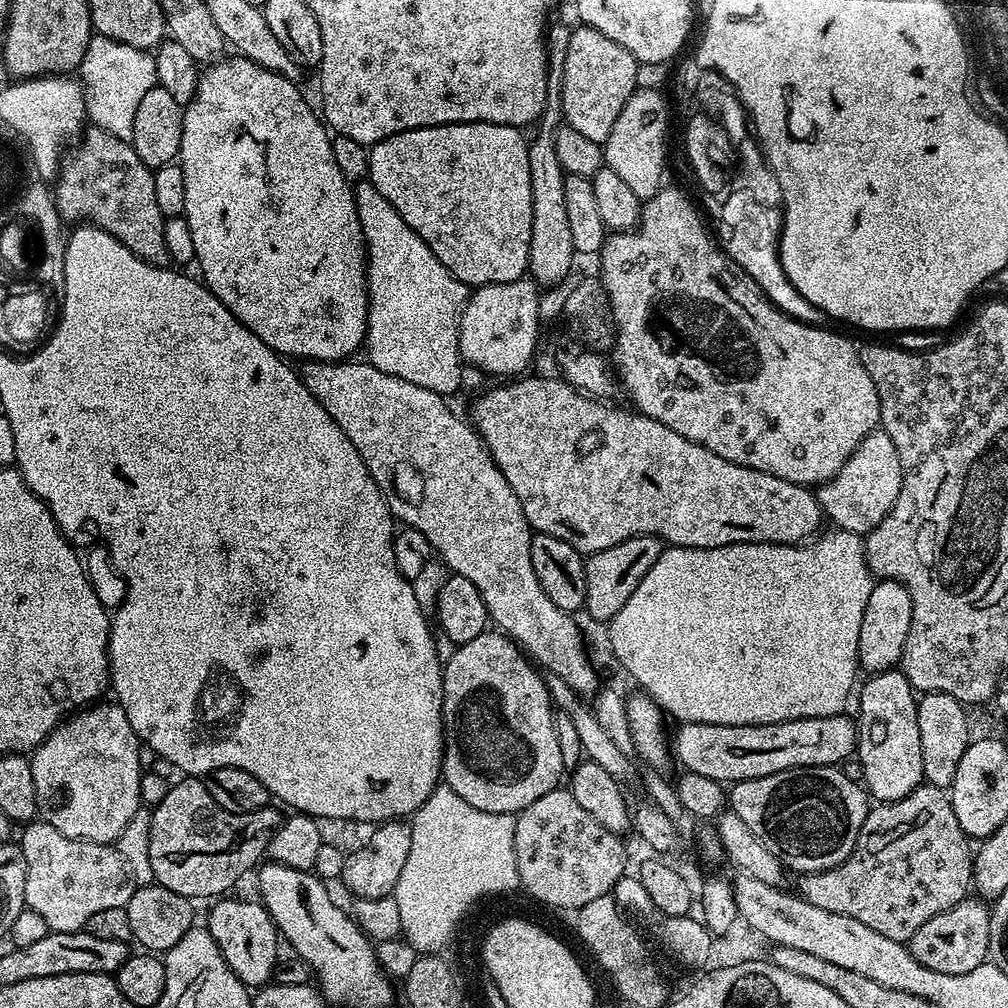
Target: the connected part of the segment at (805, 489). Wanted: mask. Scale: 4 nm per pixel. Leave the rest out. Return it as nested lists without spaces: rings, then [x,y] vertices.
[[[528,376],[504,382],[501,388],[492,388],[484,392],[476,400],[472,408],[470,423],[480,434],[485,448],[492,456],[492,461],[502,470],[506,482],[510,482],[510,490],[518,494],[518,502],[522,506],[522,514],[526,514],[528,524],[536,532],[545,532],[554,538],[562,538],[562,542],[570,542],[581,554],[591,554],[610,550],[618,546],[618,542],[626,542],[635,536],[657,536],[665,545],[673,548],[717,548],[731,544],[799,544],[815,537],[821,531],[822,513],[816,501],[816,493],[811,487],[786,482],[786,478],[774,478],[774,474],[766,474],[762,470],[754,470],[746,466],[738,466],[734,462],[726,462],[726,458],[718,458],[701,444],[682,438],[682,434],[674,434],[670,426],[662,426],[641,412],[624,408],[615,408],[600,398],[585,396],[573,384],[563,378],[555,380],[552,376]]]

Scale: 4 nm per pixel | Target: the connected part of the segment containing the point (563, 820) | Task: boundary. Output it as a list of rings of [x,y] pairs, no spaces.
[[[558,786],[550,794],[542,794],[538,802],[530,802],[516,816],[514,826],[514,858],[518,862],[520,888],[528,891],[540,904],[548,908],[575,910],[586,906],[594,898],[609,895],[616,883],[626,874],[628,852],[617,833],[606,830],[598,818],[593,818],[578,806],[574,794],[564,786]]]

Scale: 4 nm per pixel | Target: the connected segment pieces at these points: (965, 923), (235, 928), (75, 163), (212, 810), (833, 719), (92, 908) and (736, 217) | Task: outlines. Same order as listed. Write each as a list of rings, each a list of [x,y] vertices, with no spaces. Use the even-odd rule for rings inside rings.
[[[966,899],[958,906],[930,918],[926,926],[921,926],[918,934],[906,941],[910,954],[914,954],[914,958],[930,970],[938,970],[942,974],[970,974],[974,966],[989,959],[991,917],[989,905],[983,899]]]
[[[220,898],[213,903],[216,905],[208,912],[207,930],[238,979],[249,986],[263,986],[273,979],[276,970],[278,959],[276,924],[263,903],[255,899],[254,901],[228,899],[232,898]]]
[[[95,126],[89,127],[83,133],[83,140],[84,144],[77,143],[75,145],[77,148],[68,157],[65,155],[59,161],[60,173],[56,176],[56,184],[54,183],[54,195],[61,221],[87,222],[91,227],[101,228],[114,238],[118,238],[118,242],[126,245],[133,254],[142,258],[147,264],[156,264],[159,268],[169,267],[164,233],[166,218],[162,210],[158,210],[158,202],[154,202],[153,169],[144,165],[142,158],[138,158],[129,141],[114,138],[114,134],[106,134],[106,130]]]
[[[180,778],[177,784],[175,781],[166,798],[150,812],[149,852],[155,883],[187,898],[220,898],[231,893],[228,891],[265,859],[270,838],[282,827],[281,809],[275,807],[253,812],[222,810],[210,798],[203,779]]]
[[[848,714],[819,716],[787,720],[773,724],[747,724],[746,726],[718,726],[710,722],[681,723],[670,740],[670,748],[680,759],[680,768],[686,772],[702,774],[702,778],[714,778],[731,786],[738,780],[766,778],[766,774],[778,774],[795,768],[831,768],[845,763],[855,753],[858,724]]]
[[[42,819],[23,825],[18,843],[26,858],[24,907],[46,921],[50,932],[79,932],[87,929],[90,918],[102,910],[127,905],[138,885],[116,846],[66,838]]]
[[[731,192],[723,197],[724,209],[720,212],[720,236],[718,235],[728,259],[752,283],[757,284],[781,312],[794,320],[801,320],[803,324],[810,324],[813,328],[825,327],[830,317],[806,298],[802,298],[790,278],[786,278],[786,270],[780,261],[781,209],[777,205],[775,208],[774,205],[767,204],[762,197],[755,196],[752,192]]]

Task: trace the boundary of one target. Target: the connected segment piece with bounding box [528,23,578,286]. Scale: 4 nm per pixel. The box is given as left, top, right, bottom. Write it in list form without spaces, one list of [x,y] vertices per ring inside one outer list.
[[[553,23],[546,32],[548,49],[548,97],[544,103],[544,114],[538,121],[540,133],[531,137],[528,145],[530,158],[530,194],[532,195],[532,225],[530,226],[530,254],[528,272],[537,285],[560,284],[572,268],[572,259],[578,253],[574,246],[574,237],[570,235],[570,221],[566,214],[566,175],[562,162],[558,162],[556,153],[556,129],[564,119],[562,110],[562,70],[566,66],[566,50],[570,47],[569,25]]]

